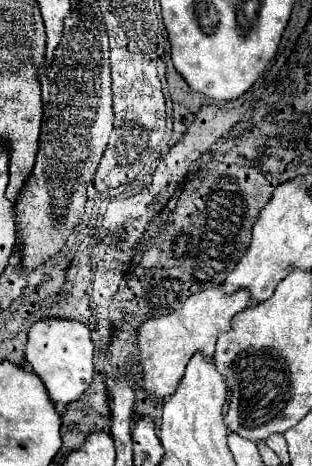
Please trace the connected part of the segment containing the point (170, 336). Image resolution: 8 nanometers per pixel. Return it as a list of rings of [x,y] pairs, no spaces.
[[[223,284],[215,288],[207,288],[203,292],[197,292],[195,296],[189,296],[183,304],[183,308],[169,312],[167,316],[151,318],[139,326],[139,348],[141,348],[141,364],[143,364],[143,386],[145,390],[165,400],[171,396],[183,378],[185,366],[189,358],[201,350],[205,356],[213,356],[215,342],[221,332],[227,332],[231,318],[245,310],[251,304],[251,292],[247,288],[241,288],[237,292],[225,294]]]

